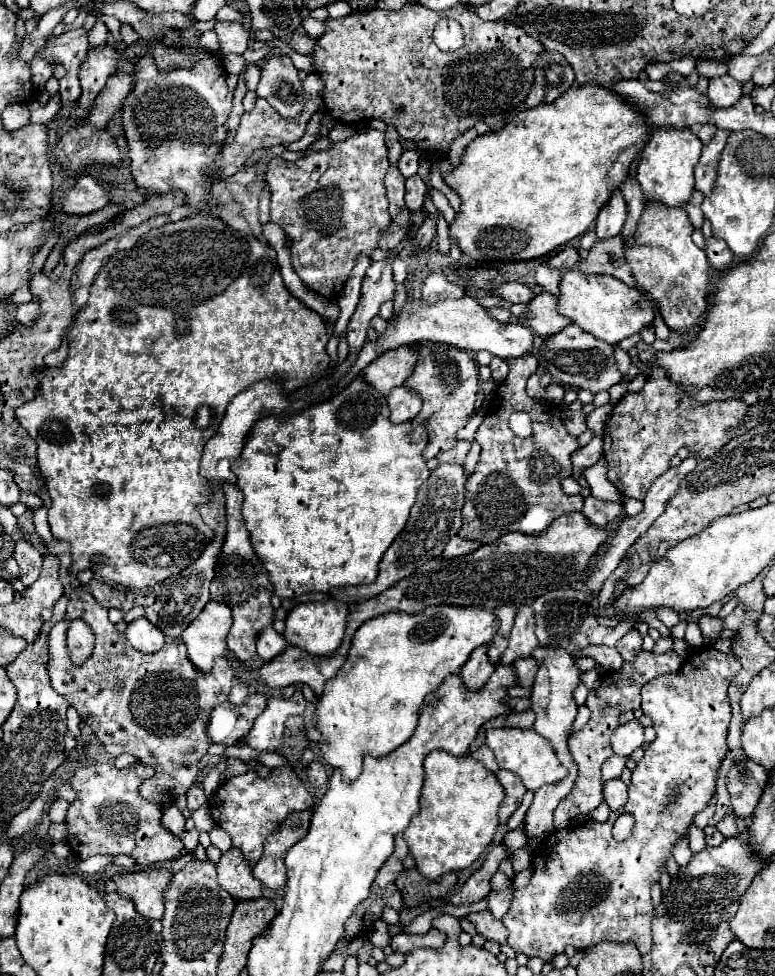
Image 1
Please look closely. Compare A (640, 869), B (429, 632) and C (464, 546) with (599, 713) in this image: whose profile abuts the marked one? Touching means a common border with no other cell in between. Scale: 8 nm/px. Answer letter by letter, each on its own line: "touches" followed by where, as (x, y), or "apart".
A: touches (654, 678)
B: apart
C: apart

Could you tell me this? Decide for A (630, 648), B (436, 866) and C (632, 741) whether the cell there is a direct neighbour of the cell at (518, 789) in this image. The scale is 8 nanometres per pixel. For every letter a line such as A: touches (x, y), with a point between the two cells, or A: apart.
A: apart
B: touches (503, 797)
C: apart

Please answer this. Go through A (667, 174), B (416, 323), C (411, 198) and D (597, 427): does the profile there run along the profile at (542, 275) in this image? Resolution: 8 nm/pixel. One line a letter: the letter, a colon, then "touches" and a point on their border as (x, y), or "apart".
A: apart
B: apart
C: apart
D: apart

